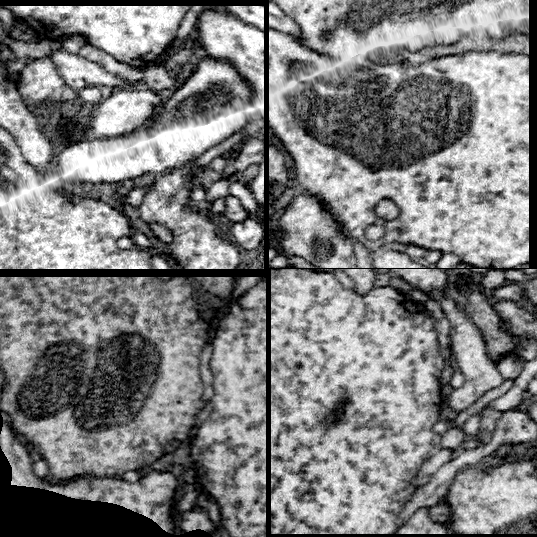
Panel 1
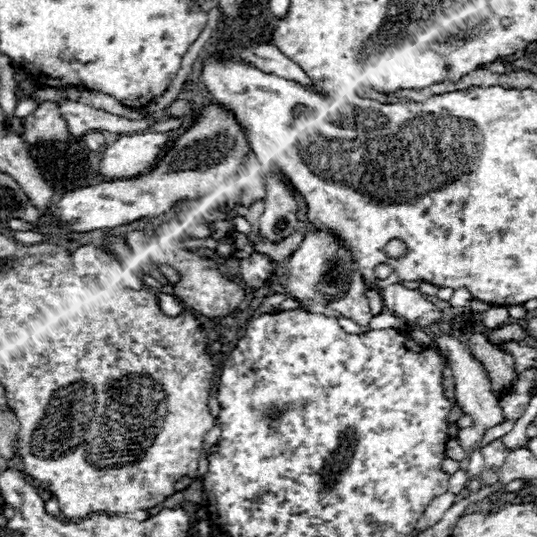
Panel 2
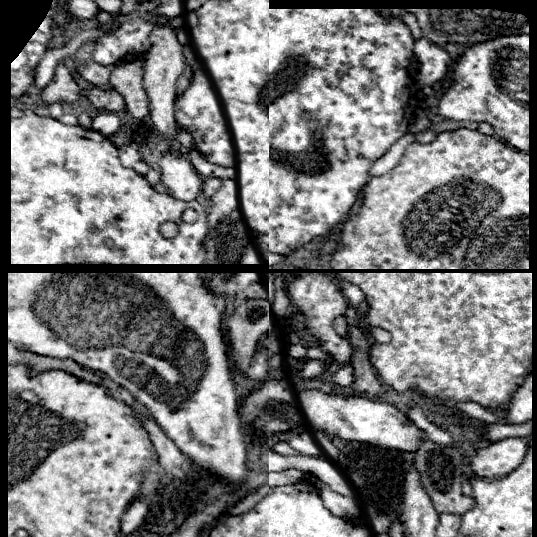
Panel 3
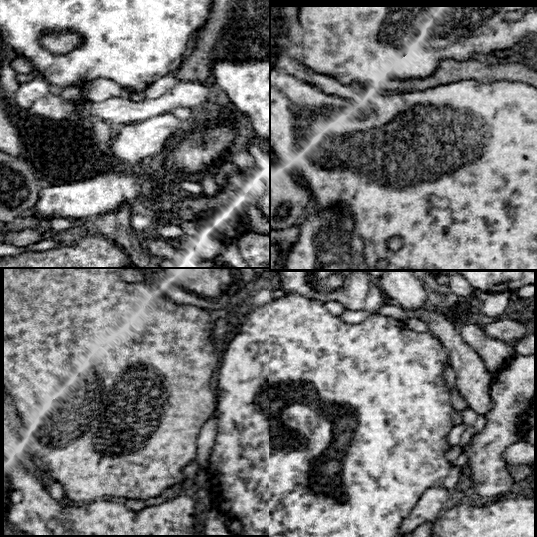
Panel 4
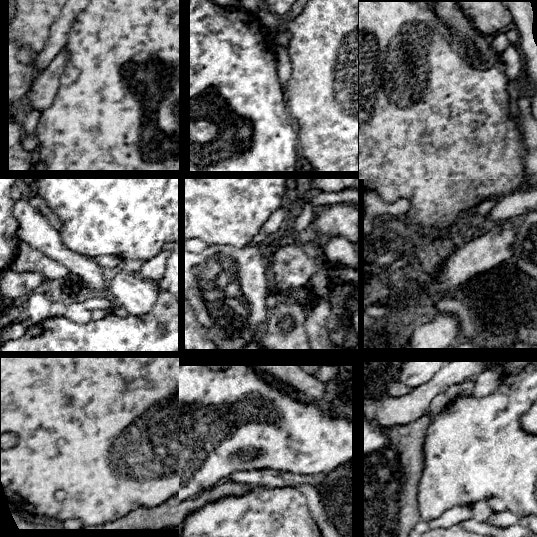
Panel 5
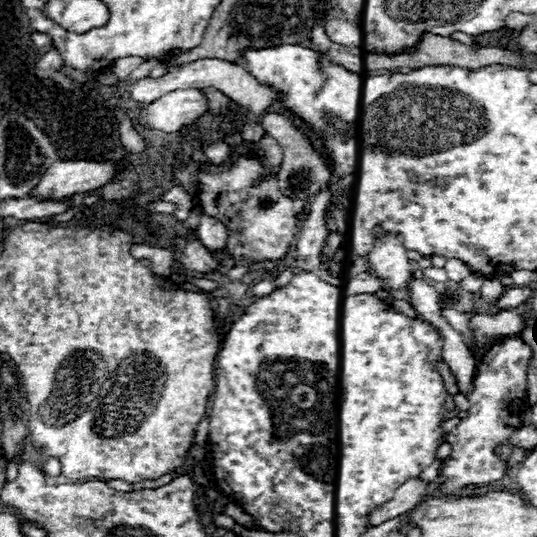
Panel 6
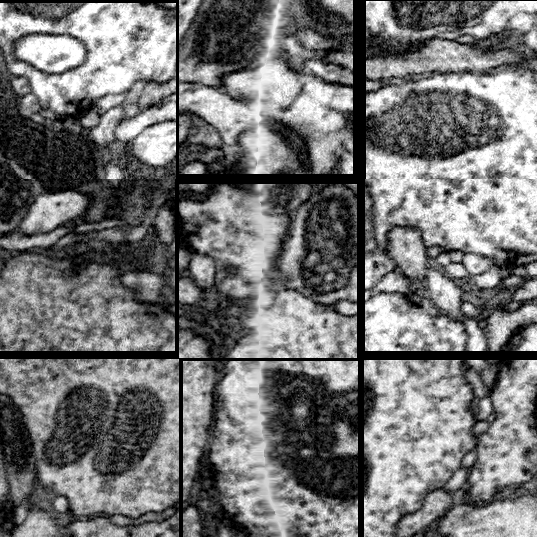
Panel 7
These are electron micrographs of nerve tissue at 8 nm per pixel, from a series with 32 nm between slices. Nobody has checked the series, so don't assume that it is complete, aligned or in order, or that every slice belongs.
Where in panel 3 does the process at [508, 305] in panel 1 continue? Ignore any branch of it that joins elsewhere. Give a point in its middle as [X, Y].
[99, 74]

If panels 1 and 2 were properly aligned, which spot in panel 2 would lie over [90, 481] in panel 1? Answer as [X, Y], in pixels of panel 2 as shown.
[102, 520]

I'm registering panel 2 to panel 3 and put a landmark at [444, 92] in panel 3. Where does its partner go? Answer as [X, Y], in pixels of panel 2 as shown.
[190, 531]

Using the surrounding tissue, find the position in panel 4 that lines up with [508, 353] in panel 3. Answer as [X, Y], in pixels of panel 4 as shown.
[10, 315]

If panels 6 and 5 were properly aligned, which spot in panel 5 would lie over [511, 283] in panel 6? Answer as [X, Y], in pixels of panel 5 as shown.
[22, 323]

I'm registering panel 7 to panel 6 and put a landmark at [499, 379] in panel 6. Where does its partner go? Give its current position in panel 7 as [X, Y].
[521, 380]

